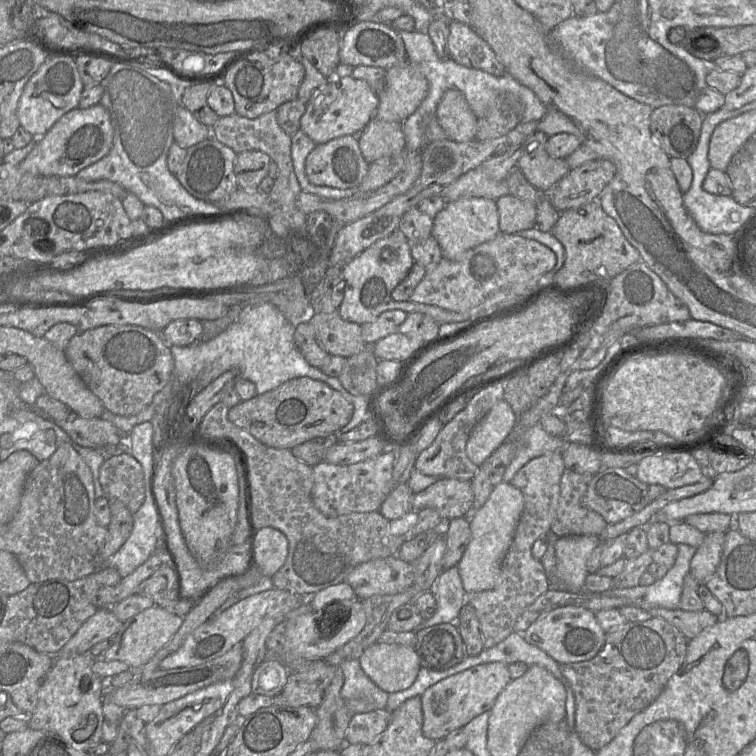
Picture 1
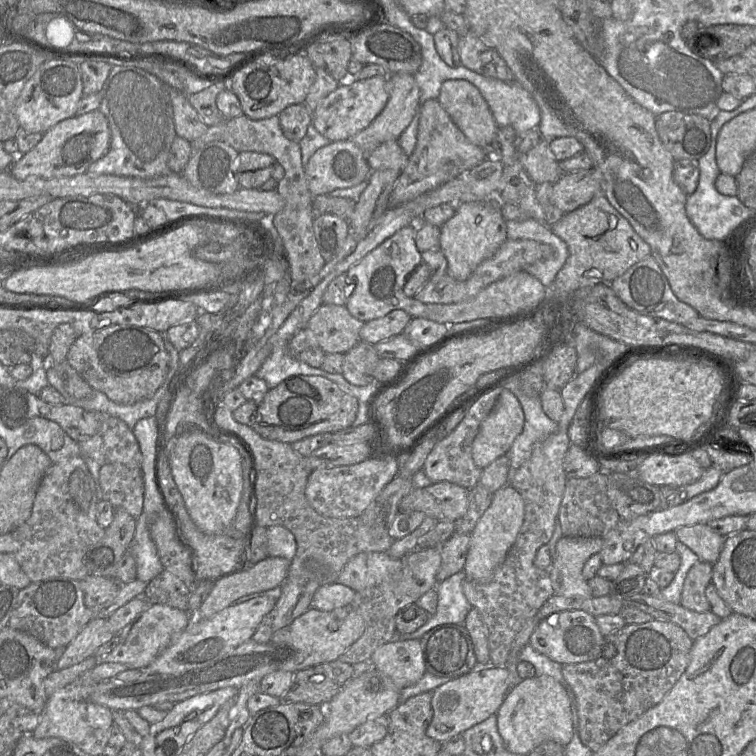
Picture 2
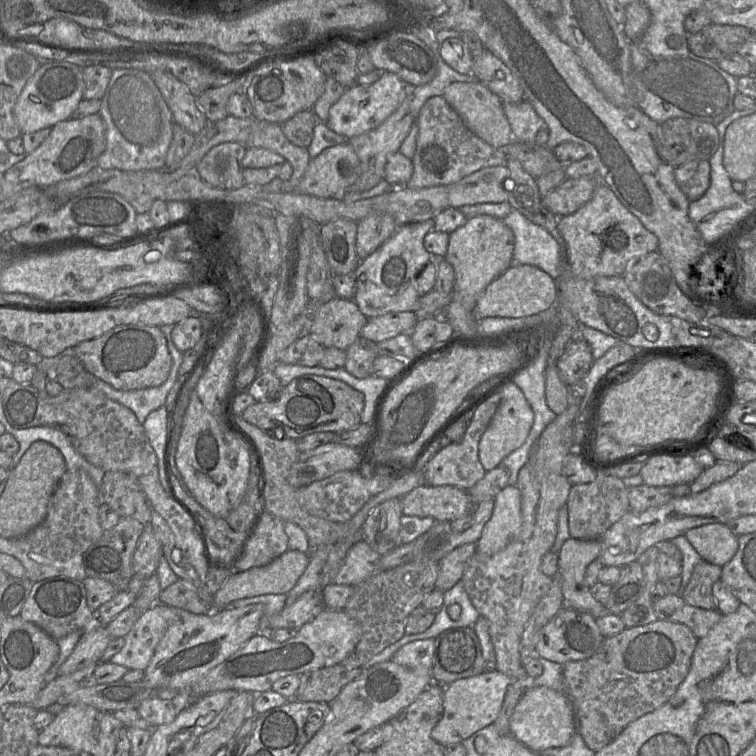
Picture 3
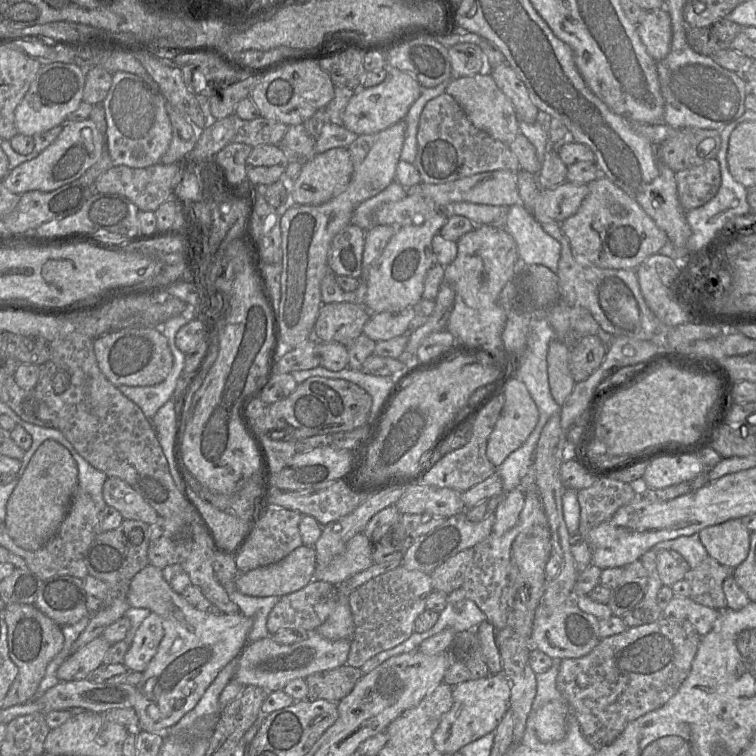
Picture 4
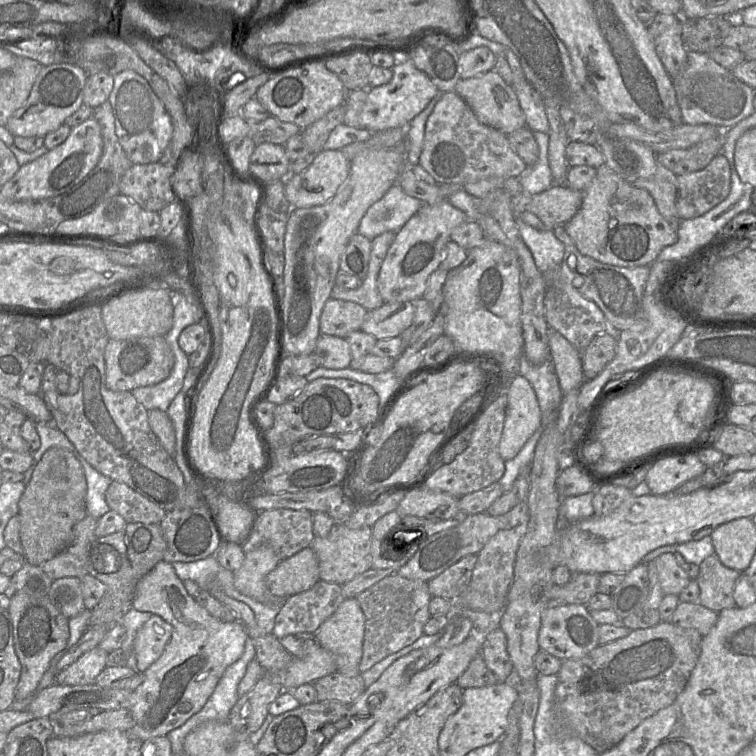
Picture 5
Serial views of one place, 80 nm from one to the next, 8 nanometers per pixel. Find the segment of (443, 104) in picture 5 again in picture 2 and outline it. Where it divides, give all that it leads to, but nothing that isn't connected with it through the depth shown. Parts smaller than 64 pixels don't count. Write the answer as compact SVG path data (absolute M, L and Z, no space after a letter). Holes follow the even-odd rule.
M429 99L420 107L417 143L408 156L406 167L400 172L389 198L389 207L404 204L425 192L435 189L448 180L448 171L457 178L458 173L473 168L487 158L496 156L491 148L471 143L449 114L440 105L438 99Z

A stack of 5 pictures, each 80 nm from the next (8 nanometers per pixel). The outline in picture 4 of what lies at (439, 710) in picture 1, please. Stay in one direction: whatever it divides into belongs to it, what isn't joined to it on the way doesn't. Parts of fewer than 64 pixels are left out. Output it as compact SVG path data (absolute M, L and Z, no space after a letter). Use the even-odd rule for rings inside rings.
M502 673L491 674L485 678L462 682L454 686L452 696L451 709L443 716L433 733L435 747L443 755L458 752L465 745L496 730L510 707L511 684Z

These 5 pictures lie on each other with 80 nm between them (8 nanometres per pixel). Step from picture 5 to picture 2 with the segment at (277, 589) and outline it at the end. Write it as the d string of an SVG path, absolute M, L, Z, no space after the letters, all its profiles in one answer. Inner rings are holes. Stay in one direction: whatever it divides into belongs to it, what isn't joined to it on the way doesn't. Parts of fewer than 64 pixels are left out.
M267 557L239 572L220 577L198 610L190 612L190 617L210 618L240 597L281 587L287 579L290 563L286 558Z

